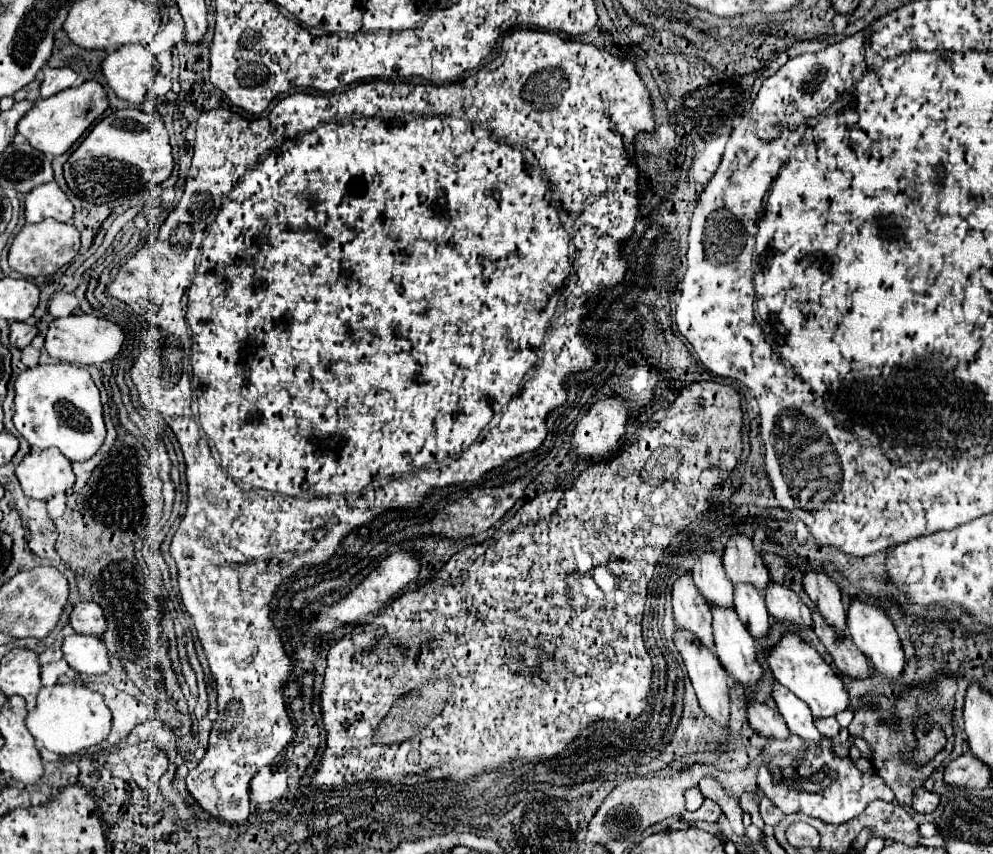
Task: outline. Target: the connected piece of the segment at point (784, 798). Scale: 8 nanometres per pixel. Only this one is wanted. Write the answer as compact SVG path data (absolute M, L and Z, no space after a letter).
M795 734L789 740L769 740L761 750L761 760L765 762L759 768L757 782L765 796L783 812L803 812L807 816L841 824L865 810L865 806L877 798L891 802L893 792L881 782L877 774L861 774L849 758L837 758L831 752L831 740L825 738L821 746L815 742L805 742Z

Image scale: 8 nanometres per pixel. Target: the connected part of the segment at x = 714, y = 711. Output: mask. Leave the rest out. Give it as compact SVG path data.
M677 630L675 632L675 644L683 656L689 680L697 692L701 710L705 712L707 718L711 718L719 728L727 730L729 728L729 718L731 718L731 704L729 704L729 676L725 674L723 666L717 662L717 656L711 650L705 650L703 646L699 646L693 638L693 634L689 634L687 630Z

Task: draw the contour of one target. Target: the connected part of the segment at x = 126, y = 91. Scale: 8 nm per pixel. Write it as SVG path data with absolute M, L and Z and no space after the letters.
M125 44L103 60L101 70L117 98L141 104L159 72L159 62L143 46Z

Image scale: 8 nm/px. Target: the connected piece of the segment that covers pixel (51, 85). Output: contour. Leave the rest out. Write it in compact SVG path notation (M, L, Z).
M45 68L45 78L41 82L41 98L49 98L65 88L71 88L77 74L71 68Z

